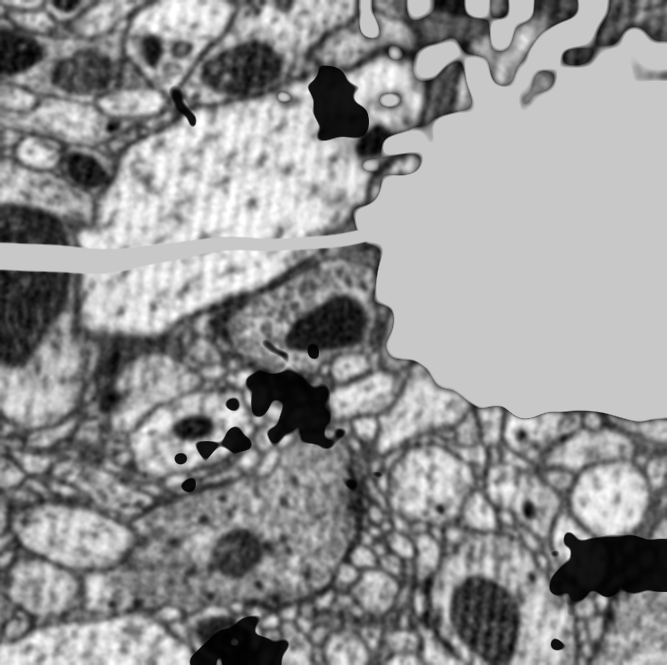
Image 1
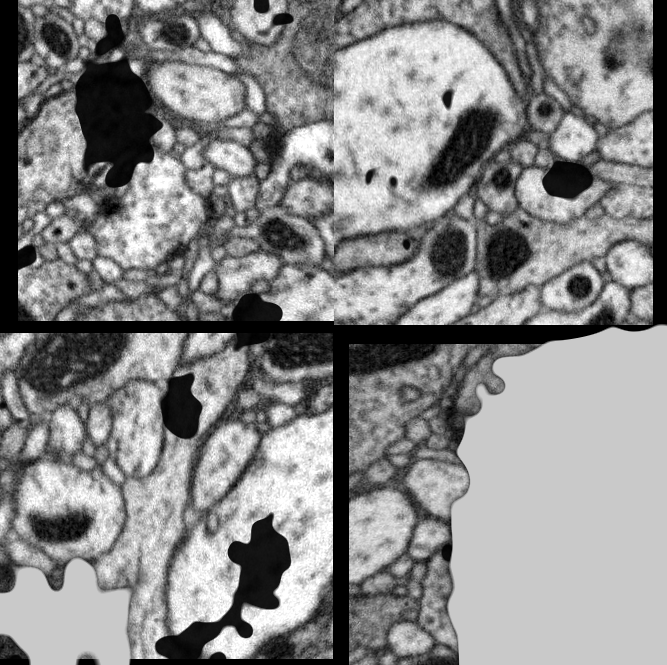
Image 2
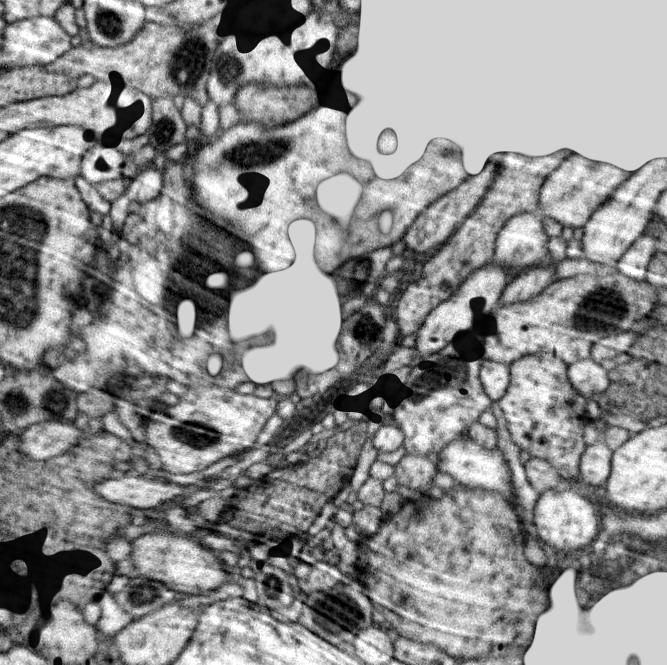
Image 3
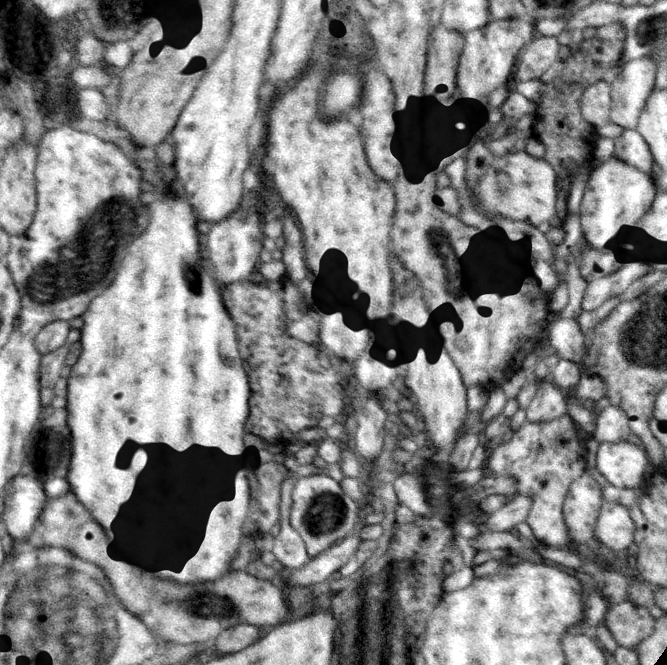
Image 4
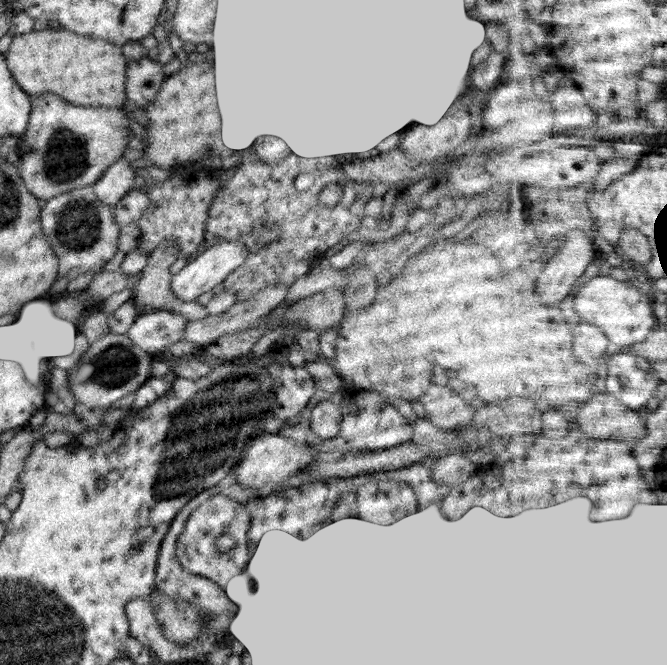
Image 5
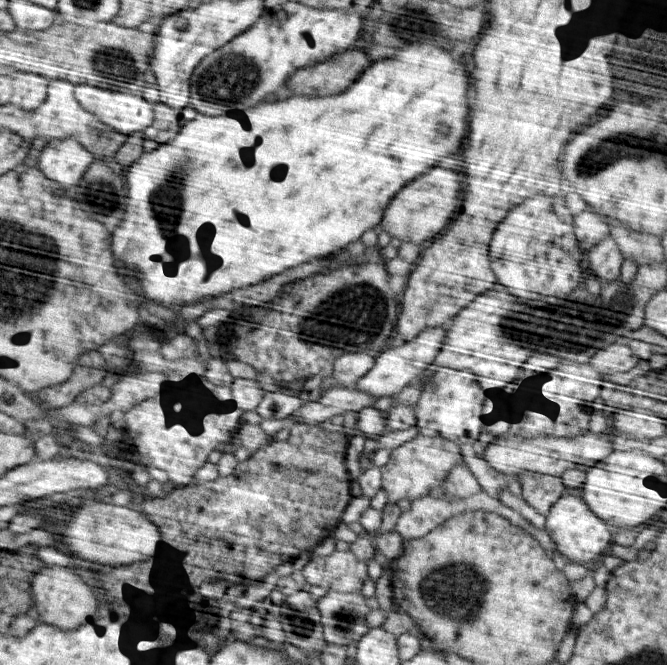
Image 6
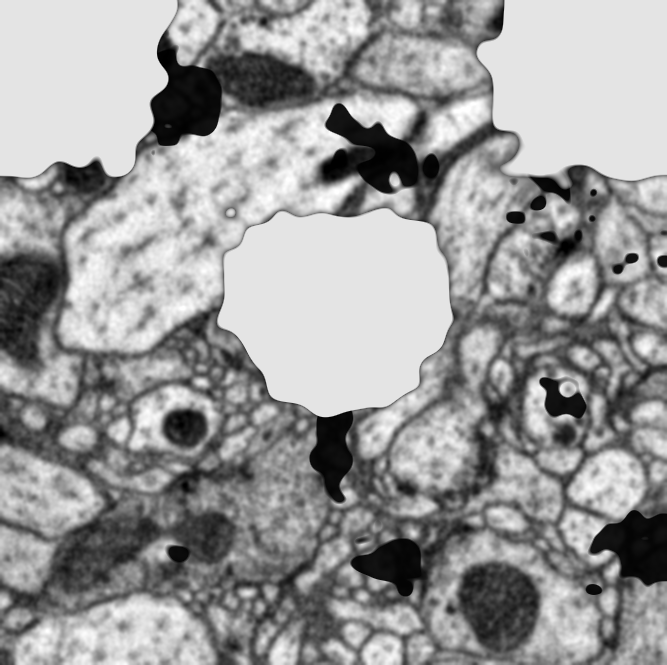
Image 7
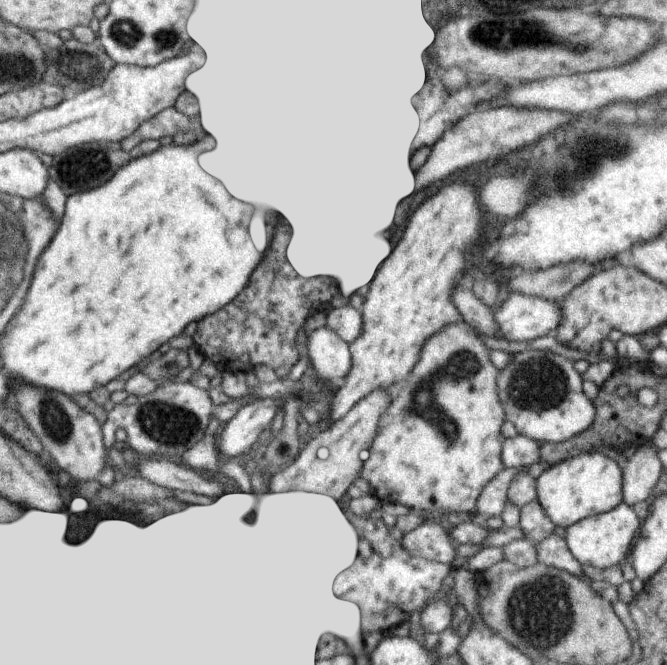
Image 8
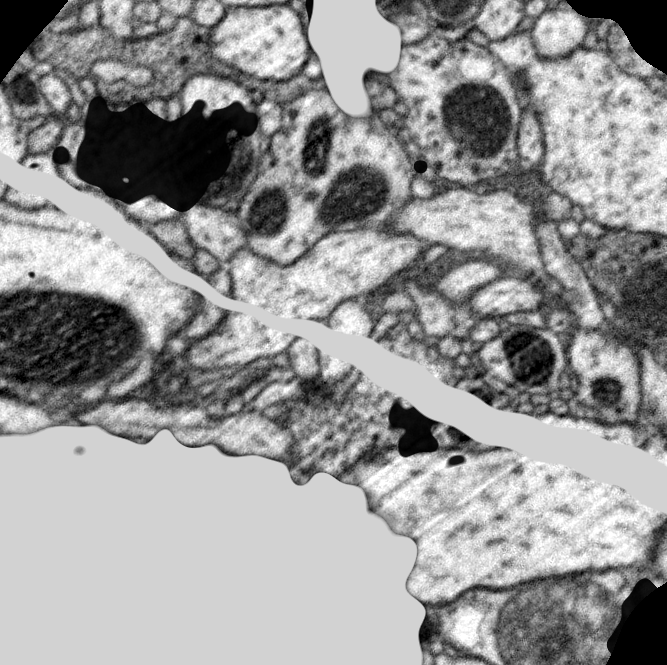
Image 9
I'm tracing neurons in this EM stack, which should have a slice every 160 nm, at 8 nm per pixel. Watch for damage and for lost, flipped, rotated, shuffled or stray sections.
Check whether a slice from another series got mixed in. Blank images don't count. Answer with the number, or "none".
5

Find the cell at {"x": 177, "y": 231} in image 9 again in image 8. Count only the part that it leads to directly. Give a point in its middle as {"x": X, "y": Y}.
{"x": 555, "y": 284}

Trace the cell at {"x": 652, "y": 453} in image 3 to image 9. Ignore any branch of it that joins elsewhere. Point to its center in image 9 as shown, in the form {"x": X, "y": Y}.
{"x": 269, "y": 41}

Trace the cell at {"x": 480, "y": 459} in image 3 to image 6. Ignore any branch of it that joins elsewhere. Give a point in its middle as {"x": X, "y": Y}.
{"x": 512, "y": 455}

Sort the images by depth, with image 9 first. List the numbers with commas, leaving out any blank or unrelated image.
9, 8, 4, 7, 1, 6, 2, 3

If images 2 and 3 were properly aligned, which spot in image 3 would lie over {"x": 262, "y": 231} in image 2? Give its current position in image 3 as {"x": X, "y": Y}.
{"x": 64, "y": 416}

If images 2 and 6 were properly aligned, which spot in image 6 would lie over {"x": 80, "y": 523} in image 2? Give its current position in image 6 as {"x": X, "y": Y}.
{"x": 601, "y": 157}

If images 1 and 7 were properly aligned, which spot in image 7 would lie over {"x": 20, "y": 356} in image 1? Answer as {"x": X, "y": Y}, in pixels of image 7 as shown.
{"x": 20, "y": 334}

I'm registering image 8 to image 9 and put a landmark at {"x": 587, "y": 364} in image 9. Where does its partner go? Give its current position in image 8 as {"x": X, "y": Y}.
{"x": 112, "y": 451}

